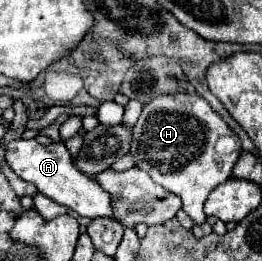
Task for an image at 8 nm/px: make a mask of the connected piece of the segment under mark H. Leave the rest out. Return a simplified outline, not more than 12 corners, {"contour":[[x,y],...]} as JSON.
{"contour":[[160,95],[132,129],[136,167],[198,225],[240,137],[200,95]]}

